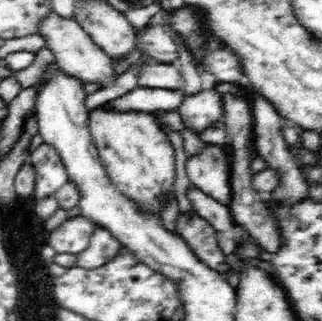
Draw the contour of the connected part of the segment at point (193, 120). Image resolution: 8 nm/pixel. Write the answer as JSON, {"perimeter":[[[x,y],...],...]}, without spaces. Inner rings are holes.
{"perimeter":[[[214,88],[186,96],[180,108],[176,111],[192,132],[199,133],[212,124],[223,120],[224,105],[220,92]]]}

